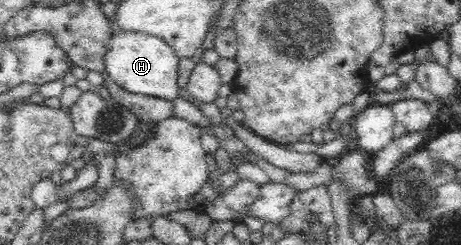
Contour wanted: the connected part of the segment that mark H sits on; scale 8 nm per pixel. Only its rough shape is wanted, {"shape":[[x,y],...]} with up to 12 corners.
{"shape":[[111,35],[107,72],[119,86],[171,103],[181,60],[165,40]]}

